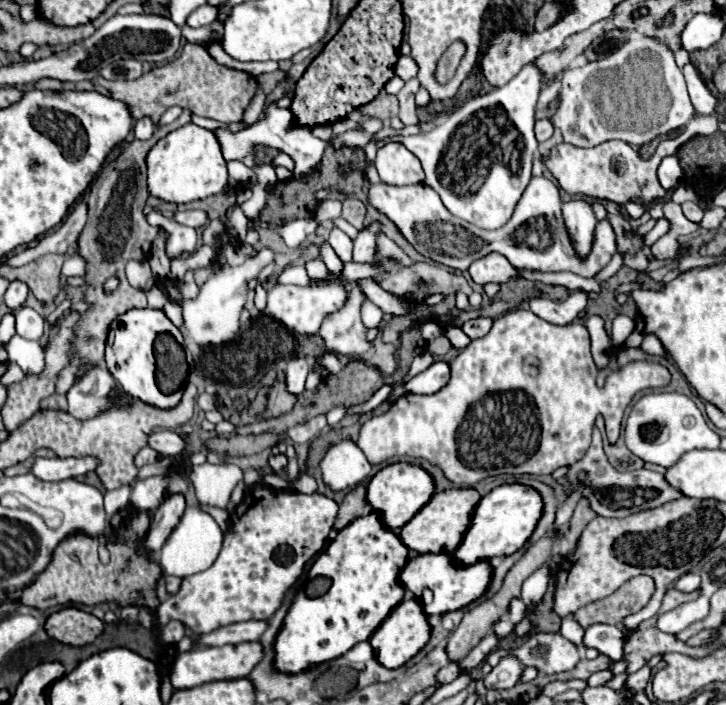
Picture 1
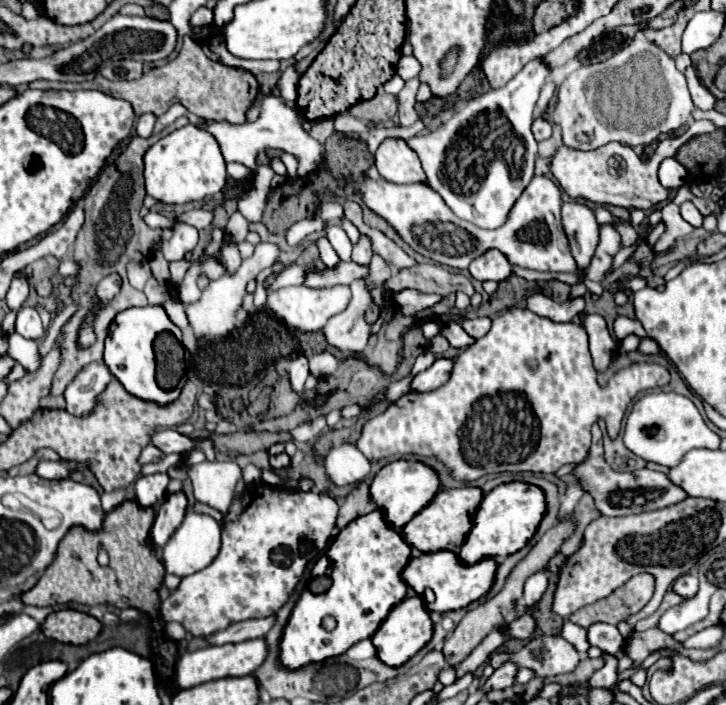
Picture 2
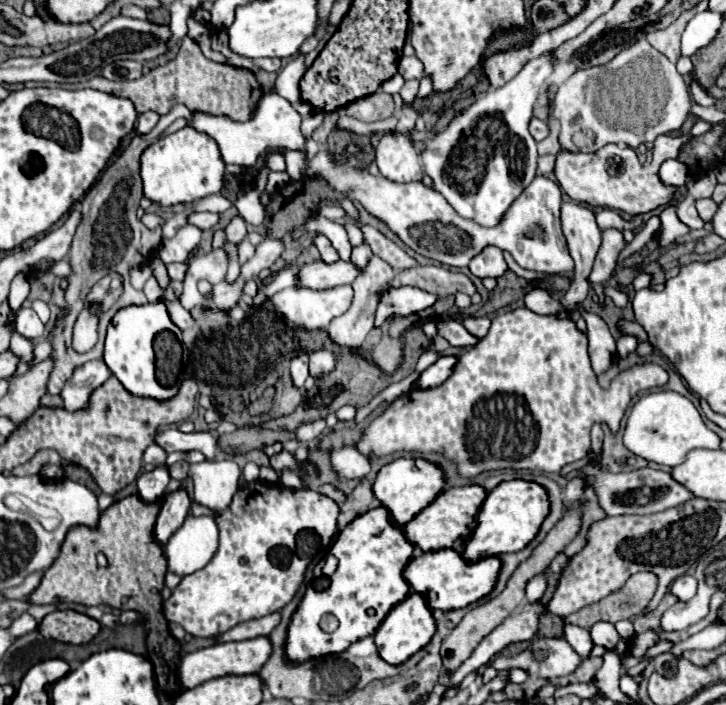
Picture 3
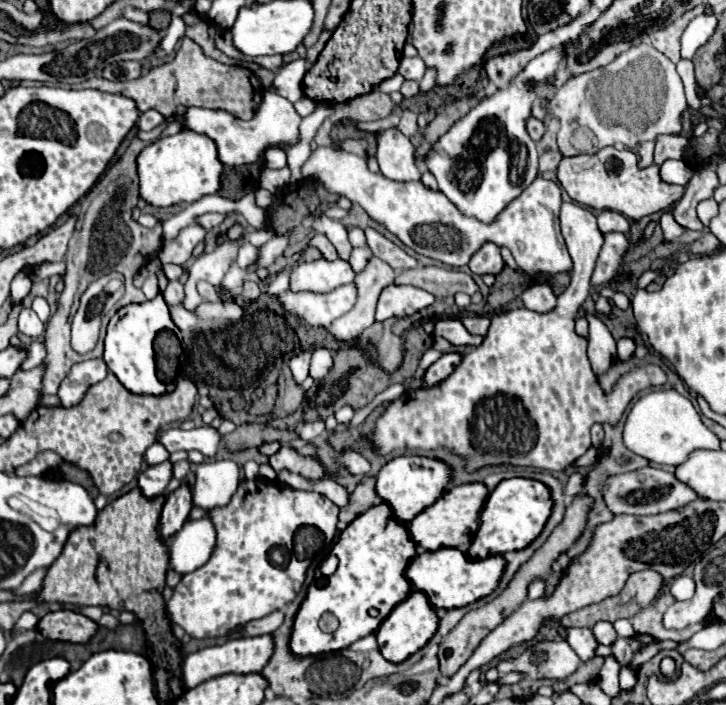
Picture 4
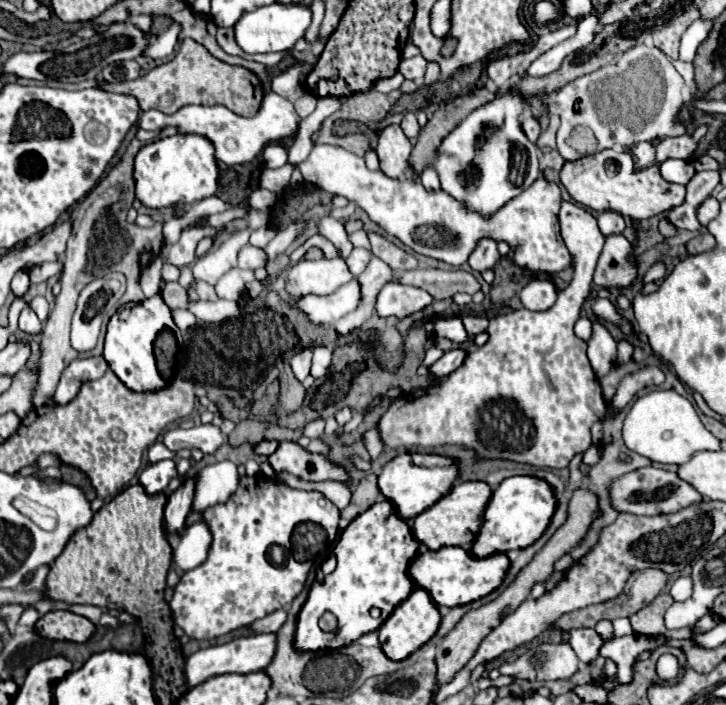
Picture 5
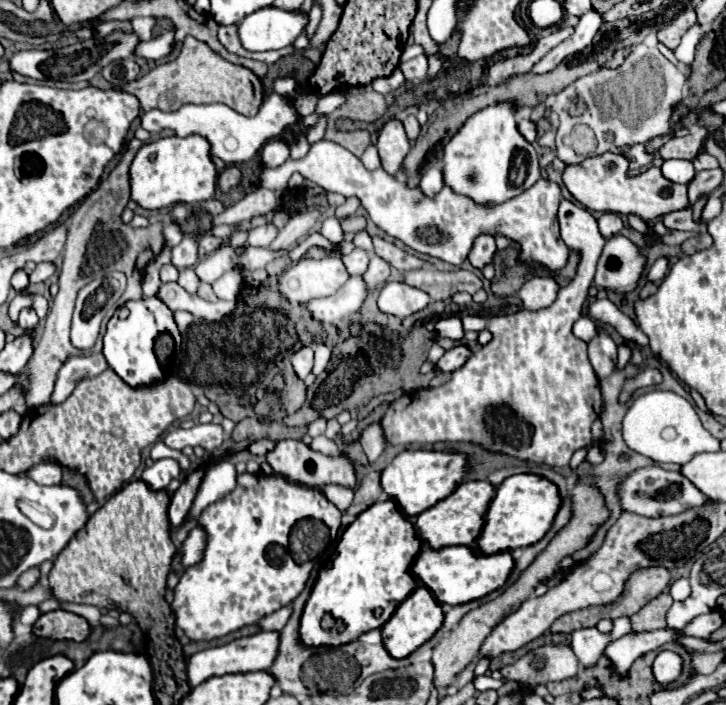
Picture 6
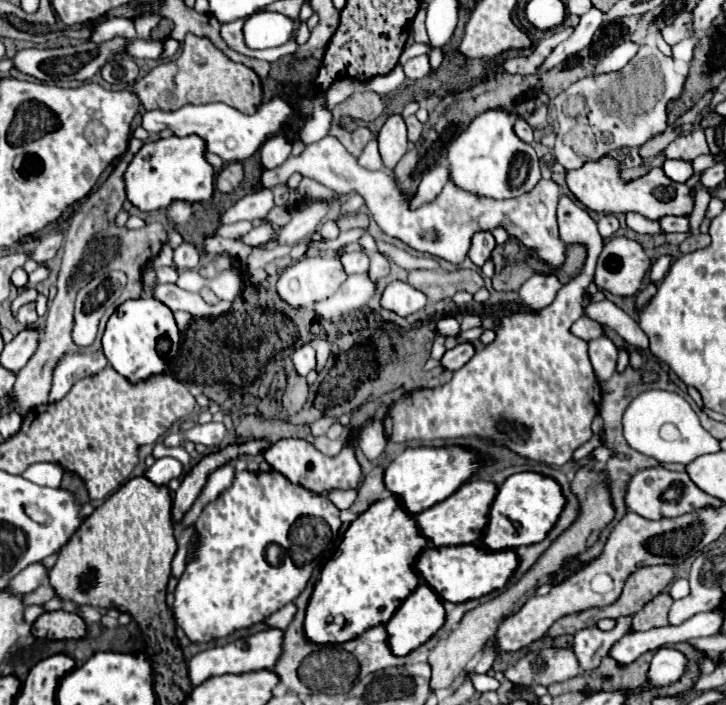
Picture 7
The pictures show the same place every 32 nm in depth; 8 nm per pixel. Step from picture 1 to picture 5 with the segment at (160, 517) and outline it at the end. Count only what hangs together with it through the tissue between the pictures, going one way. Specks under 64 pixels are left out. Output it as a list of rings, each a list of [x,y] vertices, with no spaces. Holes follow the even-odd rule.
[[[186,478],[182,482],[182,486],[170,494],[168,504],[166,504],[166,530],[168,532],[178,532],[180,528],[184,528],[184,520],[192,510],[192,498],[194,498],[194,488],[196,488],[196,480],[194,478]]]

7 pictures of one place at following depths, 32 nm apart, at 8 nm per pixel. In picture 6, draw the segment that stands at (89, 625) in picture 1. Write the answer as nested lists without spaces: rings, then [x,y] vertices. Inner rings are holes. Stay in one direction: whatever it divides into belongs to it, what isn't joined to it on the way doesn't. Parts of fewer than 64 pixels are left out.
[[[54,610],[54,612],[42,614],[32,626],[32,632],[38,638],[82,642],[90,634],[90,624],[86,622],[86,618],[78,614],[72,614],[66,610]]]

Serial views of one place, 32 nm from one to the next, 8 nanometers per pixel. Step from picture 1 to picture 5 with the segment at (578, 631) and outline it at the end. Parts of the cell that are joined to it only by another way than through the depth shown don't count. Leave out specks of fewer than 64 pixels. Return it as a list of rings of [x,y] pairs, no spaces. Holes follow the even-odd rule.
[[[578,628],[570,632],[570,646],[584,664],[594,662],[604,644],[606,640],[594,628]]]

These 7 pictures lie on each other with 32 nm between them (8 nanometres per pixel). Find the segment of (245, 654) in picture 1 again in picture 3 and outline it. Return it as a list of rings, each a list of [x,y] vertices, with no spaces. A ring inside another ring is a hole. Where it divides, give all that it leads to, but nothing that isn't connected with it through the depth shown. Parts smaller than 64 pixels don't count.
[[[258,636],[252,640],[240,640],[240,642],[224,642],[224,644],[214,644],[190,654],[184,654],[180,660],[180,684],[182,688],[194,688],[206,680],[212,678],[220,678],[226,674],[256,674],[260,672],[260,668],[266,664],[268,656],[272,652],[272,644],[268,640],[268,636]]]

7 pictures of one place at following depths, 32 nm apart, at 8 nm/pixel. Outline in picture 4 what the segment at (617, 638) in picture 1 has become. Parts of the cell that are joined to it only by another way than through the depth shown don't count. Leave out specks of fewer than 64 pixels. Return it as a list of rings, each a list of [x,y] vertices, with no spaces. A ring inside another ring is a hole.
[[[598,622],[598,624],[592,628],[592,632],[594,632],[596,640],[602,642],[602,644],[612,644],[612,642],[618,638],[616,632],[614,632],[614,626],[612,626],[610,622]]]

